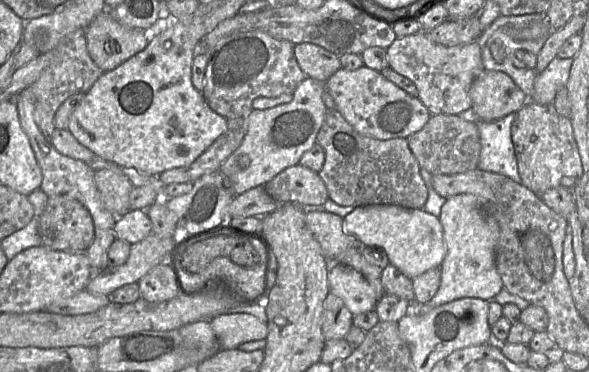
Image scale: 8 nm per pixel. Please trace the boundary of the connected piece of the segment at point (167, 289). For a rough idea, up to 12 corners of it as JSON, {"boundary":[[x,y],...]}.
{"boundary":[[169,262],[155,266],[137,284],[153,303],[180,292]]}

